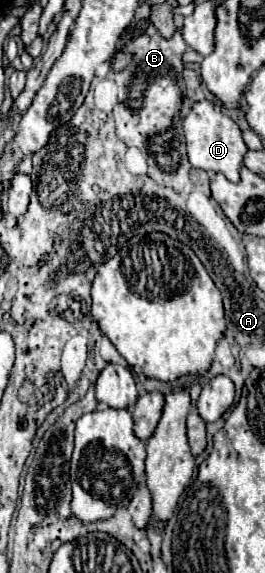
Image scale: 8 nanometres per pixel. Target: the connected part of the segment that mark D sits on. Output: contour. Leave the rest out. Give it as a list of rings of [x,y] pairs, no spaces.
[[[199,101],[193,105],[191,113],[185,117],[183,133],[187,141],[187,155],[193,167],[203,171],[223,173],[233,183],[239,181],[239,169],[243,167],[247,145],[241,137],[237,123],[227,113],[219,111],[211,101]]]

